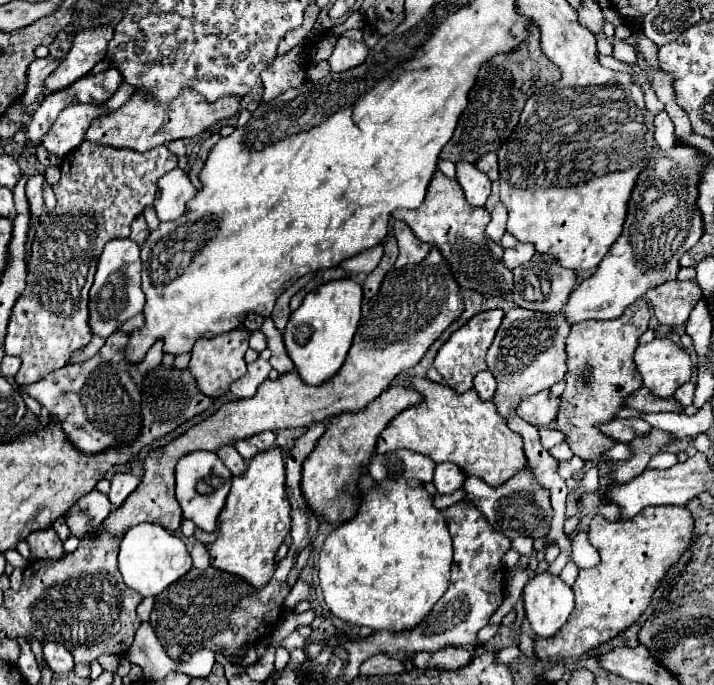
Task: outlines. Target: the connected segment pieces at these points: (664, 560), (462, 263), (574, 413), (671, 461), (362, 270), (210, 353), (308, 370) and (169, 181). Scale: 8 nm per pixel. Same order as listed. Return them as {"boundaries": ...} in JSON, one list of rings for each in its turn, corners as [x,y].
{"boundaries":[[[[650,506],[632,520],[616,522],[594,516],[588,526],[588,538],[602,560],[594,568],[578,572],[574,582],[574,612],[552,638],[534,638],[534,654],[542,662],[556,664],[564,658],[586,654],[626,630],[646,610],[666,570],[678,562],[682,552],[690,546],[692,530],[694,522],[684,506]]],[[[436,172],[420,208],[398,208],[392,212],[392,216],[404,220],[422,242],[438,246],[460,288],[474,290],[486,298],[510,296],[514,292],[512,272],[502,262],[504,248],[500,244],[494,244],[492,238],[486,238],[490,212],[486,208],[470,206],[456,180],[450,180],[442,172]]],[[[640,298],[626,308],[622,318],[574,324],[570,336],[566,338],[566,390],[562,394],[556,428],[564,434],[564,442],[572,448],[574,456],[582,458],[584,462],[592,462],[596,466],[600,458],[616,444],[616,440],[602,434],[598,426],[614,420],[616,414],[626,406],[626,398],[642,386],[642,376],[632,362],[632,354],[640,336],[648,330],[648,320],[650,308],[646,300]]],[[[658,452],[654,454],[654,458],[648,462],[650,468],[658,468],[658,470],[664,470],[664,468],[670,468],[676,464],[676,454],[672,452]]],[[[378,244],[378,246],[366,250],[366,252],[358,254],[358,256],[352,256],[352,258],[344,260],[344,262],[338,264],[338,266],[344,268],[344,270],[346,270],[348,274],[352,274],[352,276],[366,276],[366,274],[370,274],[370,272],[378,266],[382,254],[384,254],[382,244]]],[[[232,330],[214,338],[198,338],[198,342],[192,348],[192,358],[190,358],[190,370],[198,382],[198,388],[212,396],[218,398],[228,392],[230,384],[238,380],[240,376],[246,374],[246,362],[244,362],[244,352],[248,350],[248,332],[246,330]]],[[[344,278],[326,282],[308,292],[302,306],[290,314],[290,320],[284,328],[284,346],[304,384],[320,386],[340,370],[358,328],[360,310],[362,286],[358,280]]],[[[174,168],[168,174],[164,174],[158,182],[158,194],[154,202],[154,210],[162,222],[178,220],[186,212],[186,204],[194,198],[194,192],[198,192],[188,174],[182,168]]]]}

